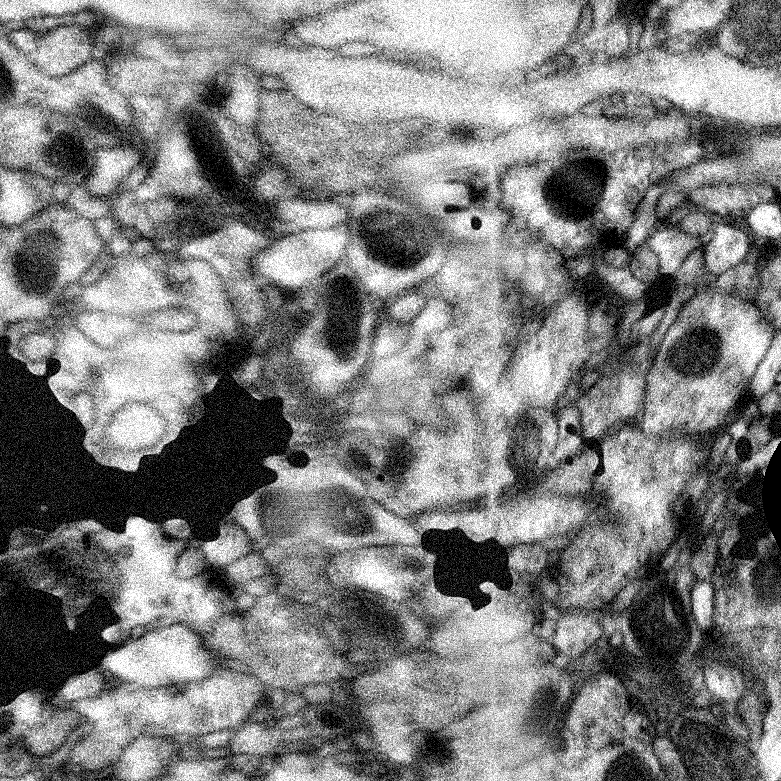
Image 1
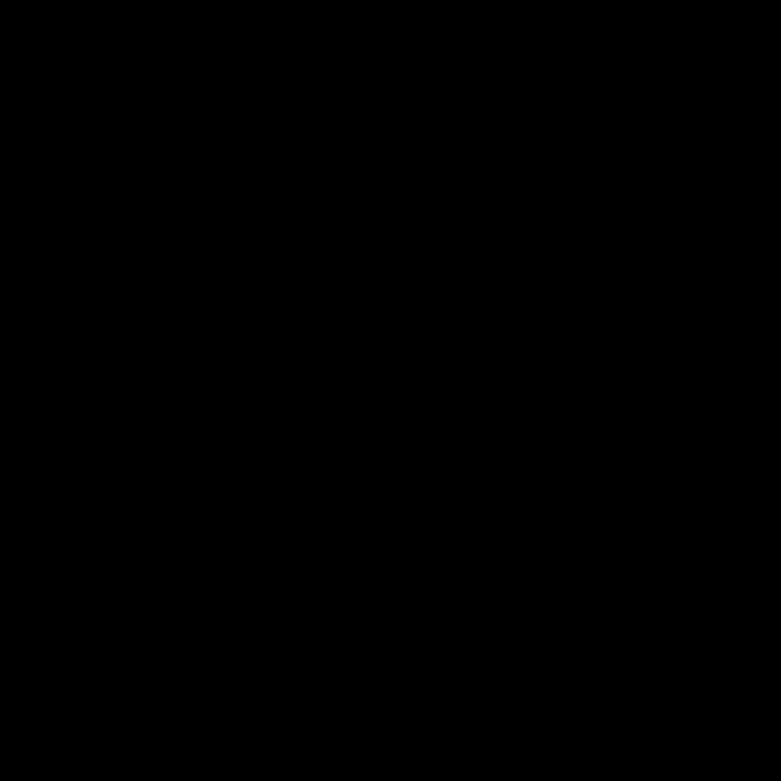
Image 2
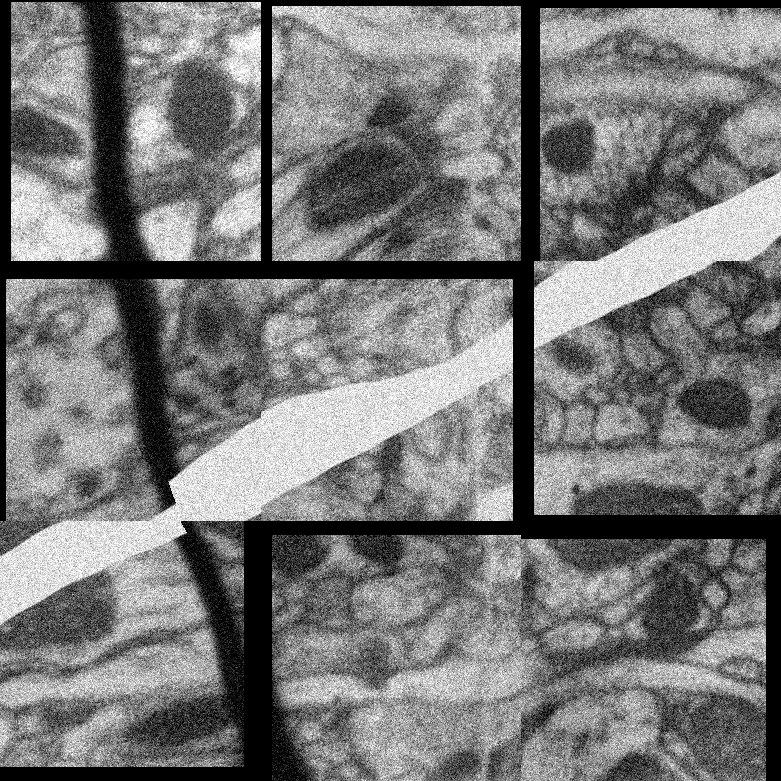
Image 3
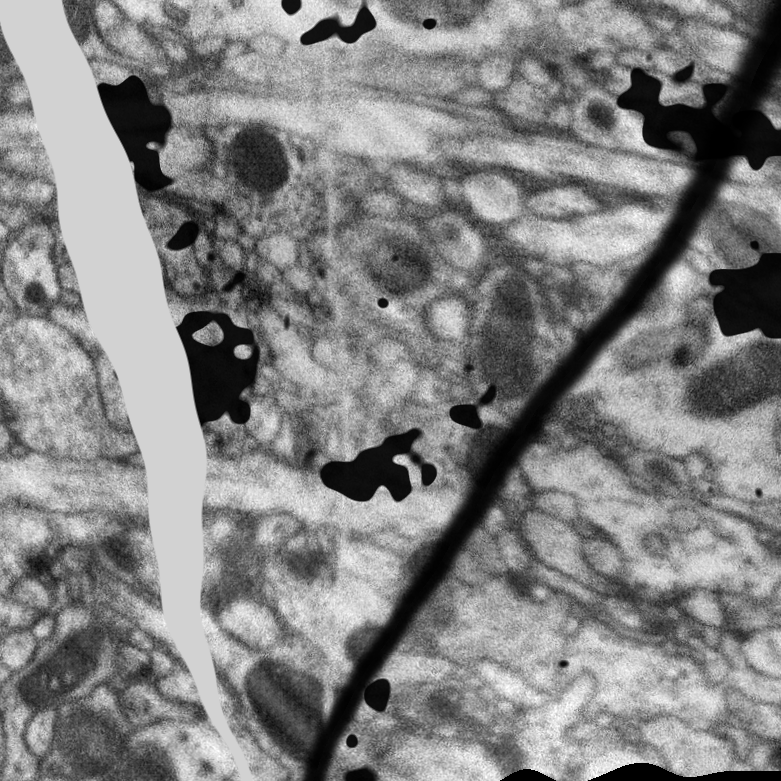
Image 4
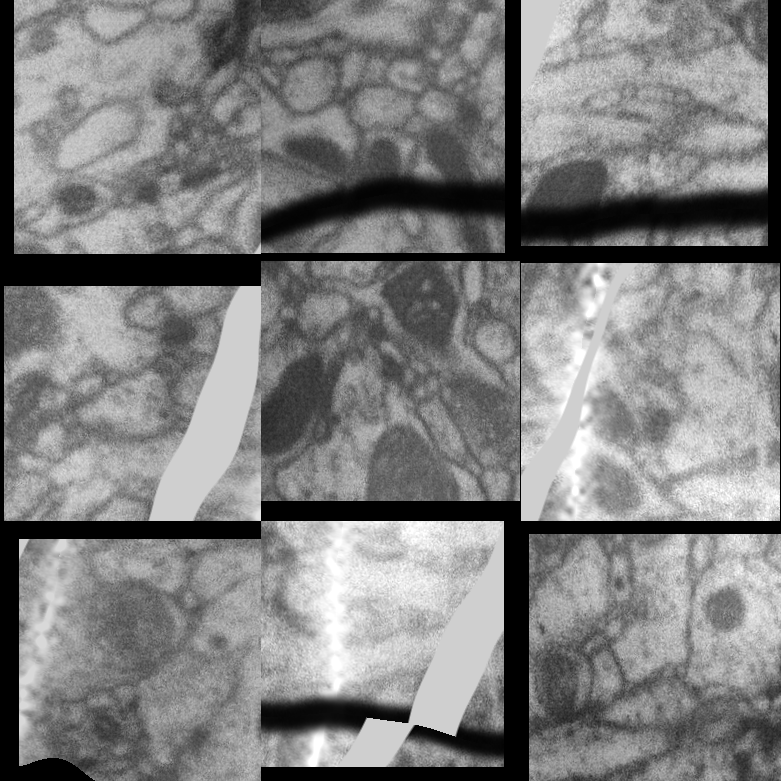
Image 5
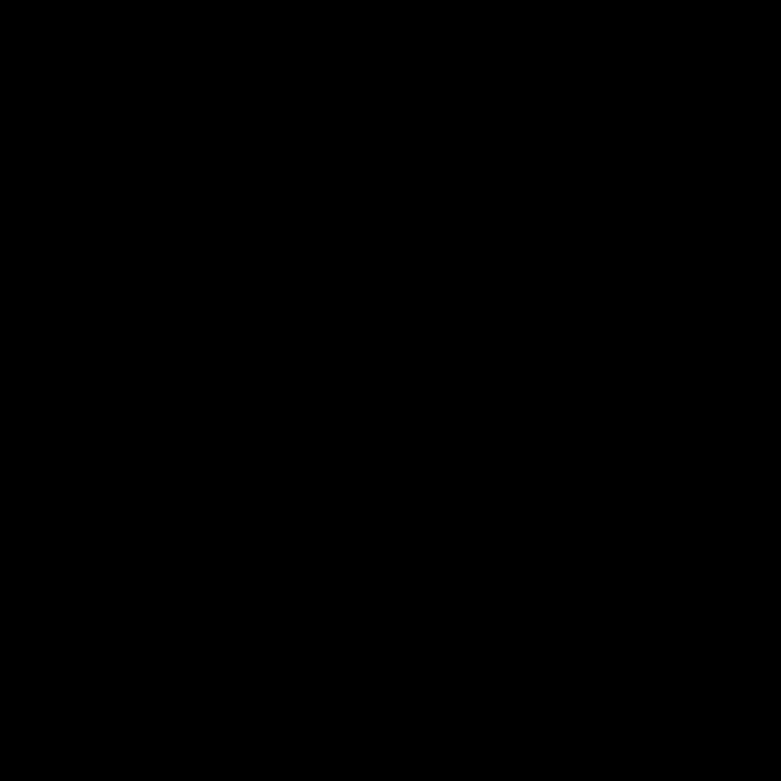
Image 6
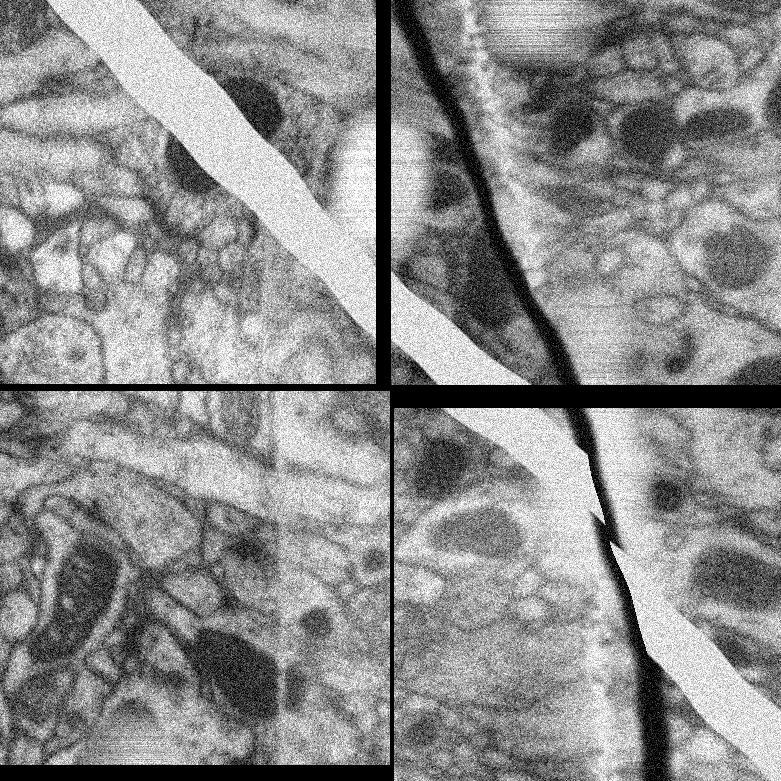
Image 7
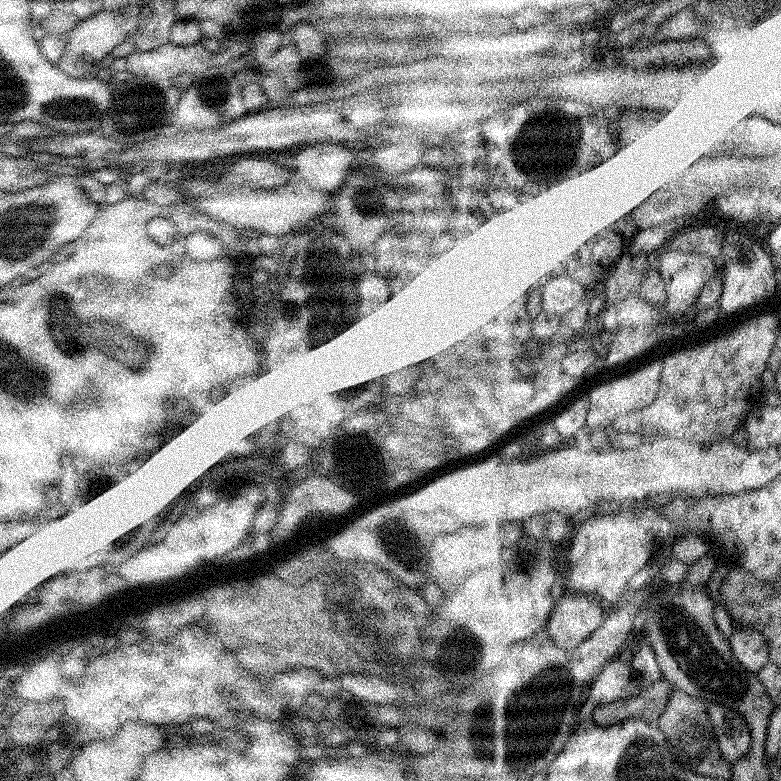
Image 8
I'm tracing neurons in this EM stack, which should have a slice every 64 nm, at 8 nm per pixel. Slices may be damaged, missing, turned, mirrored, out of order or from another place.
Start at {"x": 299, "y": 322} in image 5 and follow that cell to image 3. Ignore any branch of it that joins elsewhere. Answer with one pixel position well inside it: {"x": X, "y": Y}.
{"x": 575, "y": 636}

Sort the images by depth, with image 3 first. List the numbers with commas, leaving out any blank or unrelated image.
3, 1, 5, 7, 8, 4

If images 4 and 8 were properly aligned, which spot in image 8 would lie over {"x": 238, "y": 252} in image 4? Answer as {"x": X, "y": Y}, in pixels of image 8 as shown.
{"x": 607, "y": 293}

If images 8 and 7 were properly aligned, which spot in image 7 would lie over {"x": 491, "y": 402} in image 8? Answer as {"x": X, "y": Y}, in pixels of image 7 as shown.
{"x": 276, "y": 340}

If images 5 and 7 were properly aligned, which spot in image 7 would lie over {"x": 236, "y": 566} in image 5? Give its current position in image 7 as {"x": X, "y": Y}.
{"x": 308, "y": 557}

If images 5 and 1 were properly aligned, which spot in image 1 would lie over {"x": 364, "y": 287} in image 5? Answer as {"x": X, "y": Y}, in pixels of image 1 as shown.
{"x": 609, "y": 616}

